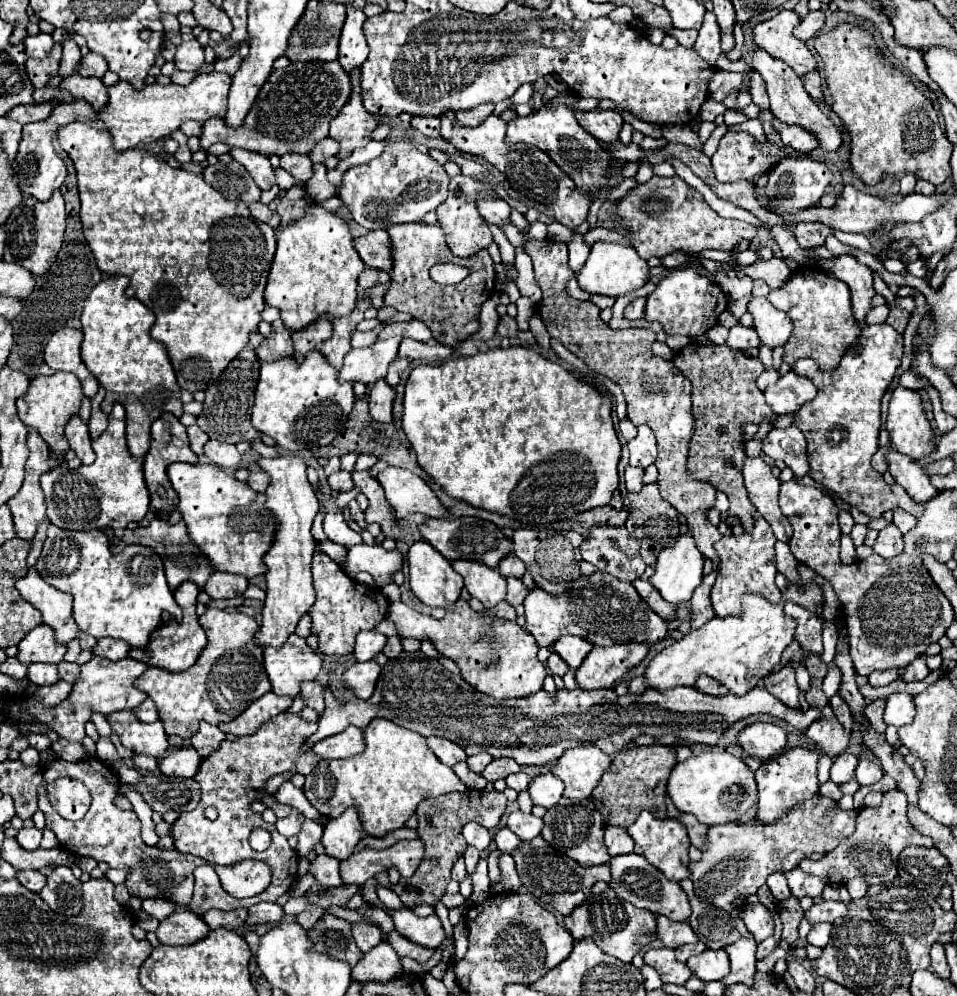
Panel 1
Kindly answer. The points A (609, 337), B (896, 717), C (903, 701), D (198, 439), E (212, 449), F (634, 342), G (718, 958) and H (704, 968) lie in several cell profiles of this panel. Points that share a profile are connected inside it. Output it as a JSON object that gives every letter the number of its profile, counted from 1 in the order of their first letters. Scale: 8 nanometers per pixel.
{"A":1,"B":2,"C":2,"D":3,"E":4,"F":1,"G":5,"H":5}

